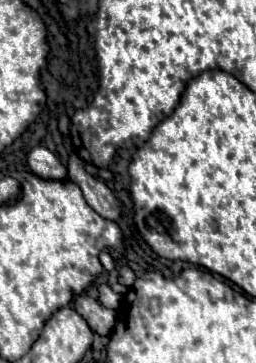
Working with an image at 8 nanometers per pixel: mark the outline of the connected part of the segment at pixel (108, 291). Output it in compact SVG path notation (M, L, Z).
M103 283L103 285L99 285L99 301L101 301L105 307L117 309L117 307L119 307L119 301L121 301L121 295L113 293L113 289L111 289L107 283Z

